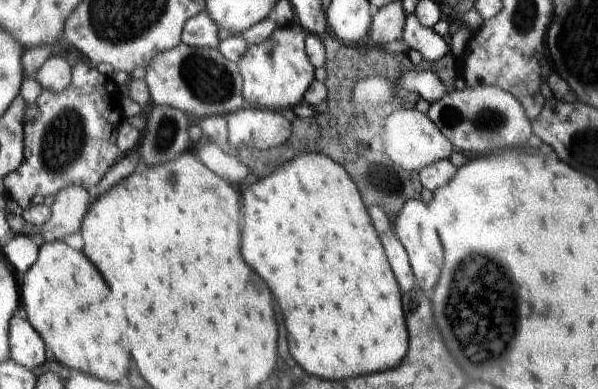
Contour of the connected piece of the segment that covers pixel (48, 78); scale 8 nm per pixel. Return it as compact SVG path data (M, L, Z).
M64 54L49 56L38 69L34 77L43 90L51 90L55 93L63 91L69 85L72 78L72 67L65 60Z

